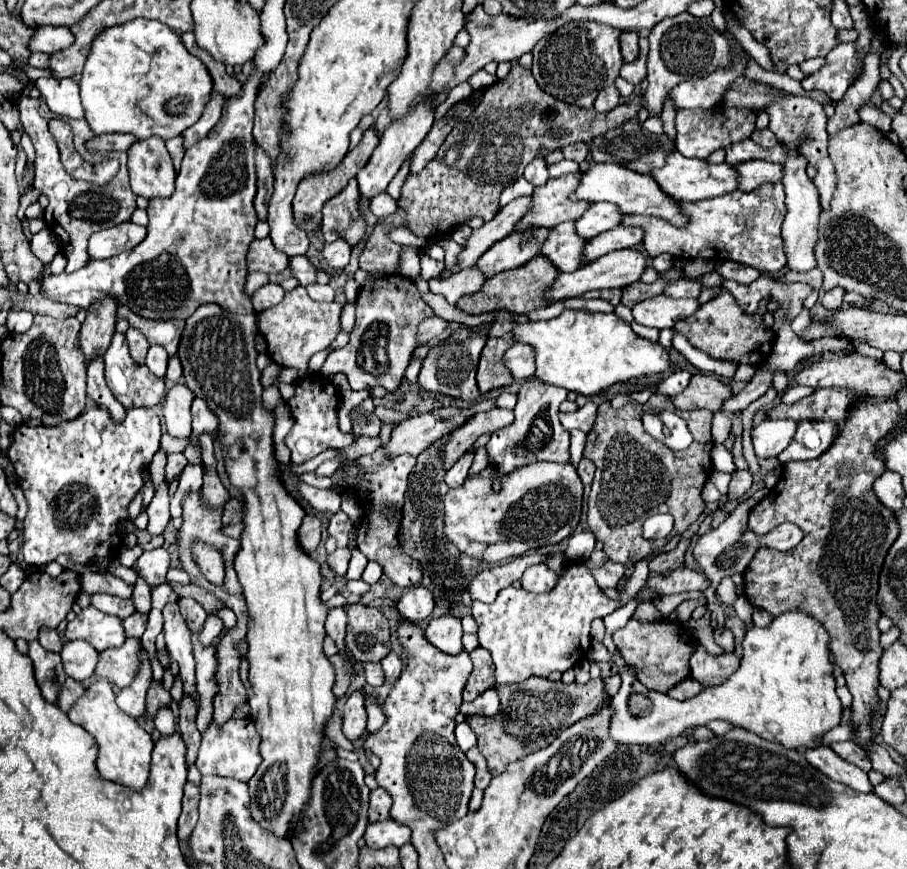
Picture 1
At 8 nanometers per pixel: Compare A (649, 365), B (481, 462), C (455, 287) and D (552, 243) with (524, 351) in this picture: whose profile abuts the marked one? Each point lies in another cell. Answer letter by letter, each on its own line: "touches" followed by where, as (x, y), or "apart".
A: touches (533, 353)
B: apart
C: apart
D: apart

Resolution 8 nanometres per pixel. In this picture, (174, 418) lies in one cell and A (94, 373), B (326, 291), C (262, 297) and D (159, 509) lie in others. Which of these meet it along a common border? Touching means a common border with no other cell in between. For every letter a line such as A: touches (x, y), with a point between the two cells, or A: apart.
A: apart
B: apart
C: apart
D: apart

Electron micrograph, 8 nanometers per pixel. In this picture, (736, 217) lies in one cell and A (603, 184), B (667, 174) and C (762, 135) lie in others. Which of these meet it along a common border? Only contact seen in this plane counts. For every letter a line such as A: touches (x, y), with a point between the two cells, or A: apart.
A: touches (662, 218)
B: touches (706, 198)
C: apart

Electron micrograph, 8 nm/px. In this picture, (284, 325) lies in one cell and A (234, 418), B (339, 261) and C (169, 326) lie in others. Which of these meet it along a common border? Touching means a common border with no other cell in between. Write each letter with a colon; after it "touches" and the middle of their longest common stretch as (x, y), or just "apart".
A: touches (256, 322)
B: apart
C: apart

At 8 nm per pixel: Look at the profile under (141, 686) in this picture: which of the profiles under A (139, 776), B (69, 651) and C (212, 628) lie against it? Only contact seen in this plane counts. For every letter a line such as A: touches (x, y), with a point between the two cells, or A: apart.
A: touches (121, 708)
B: apart
C: apart

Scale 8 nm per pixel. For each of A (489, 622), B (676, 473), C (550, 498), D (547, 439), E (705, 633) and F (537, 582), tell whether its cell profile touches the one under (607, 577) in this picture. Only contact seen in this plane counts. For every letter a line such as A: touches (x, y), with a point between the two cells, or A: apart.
A: touches (592, 575)
B: touches (618, 562)
C: apart
D: apart
E: apart
F: apart

